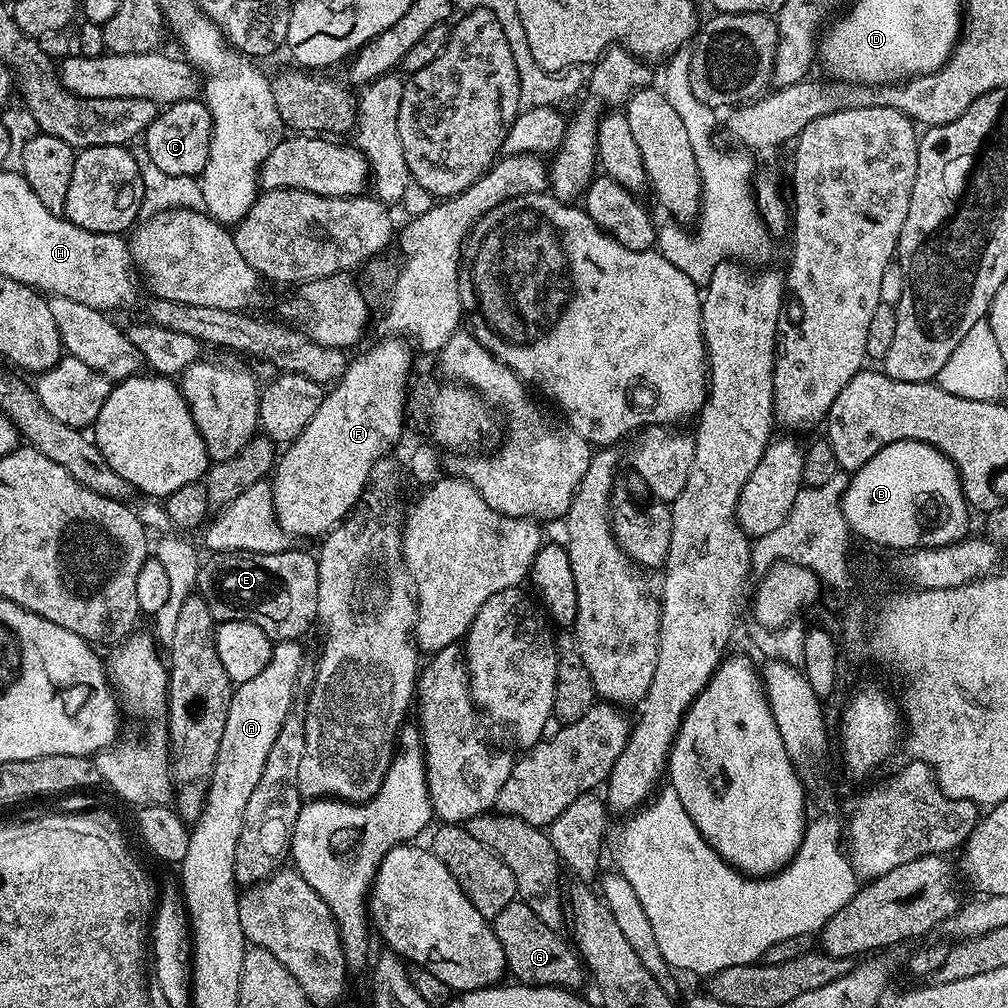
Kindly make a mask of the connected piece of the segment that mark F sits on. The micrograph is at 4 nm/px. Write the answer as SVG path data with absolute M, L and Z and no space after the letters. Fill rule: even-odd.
M384 338L388 340L380 340L373 348L365 350L361 356L353 355L348 362L348 369L345 370L340 379L331 385L324 393L324 401L322 406L318 406L318 411L314 413L314 418L310 418L310 422L306 426L306 430L302 430L302 434L298 434L298 438L294 438L291 444L287 445L279 453L278 459L274 465L274 471L270 476L272 485L272 501L274 502L274 510L276 511L276 521L282 526L282 530L287 532L289 537L296 536L317 536L323 537L332 531L341 520L347 517L348 513L360 503L368 486L368 481L372 478L372 472L376 469L379 460L385 459L389 455L388 452L400 440L400 435L404 432L404 416L406 420L406 409L410 404L410 384L408 388L408 375L412 372L412 352L414 348L407 339L404 338Z

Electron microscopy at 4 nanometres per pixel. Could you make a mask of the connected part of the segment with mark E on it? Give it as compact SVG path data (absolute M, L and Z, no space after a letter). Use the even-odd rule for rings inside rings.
M218 552L207 557L196 572L195 591L205 600L216 622L222 620L245 620L262 626L273 642L300 640L308 632L312 623L317 623L320 615L318 606L318 566L317 557L308 552Z

